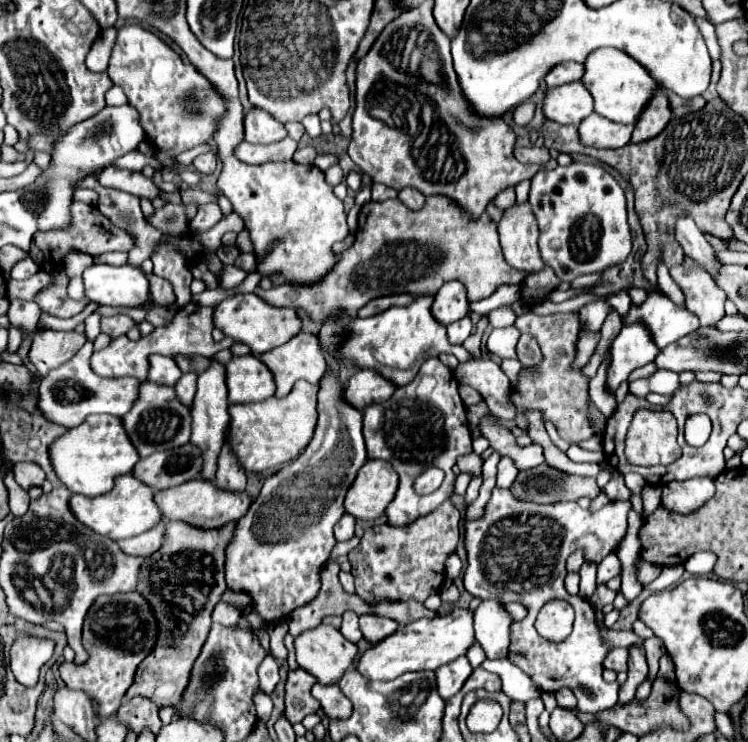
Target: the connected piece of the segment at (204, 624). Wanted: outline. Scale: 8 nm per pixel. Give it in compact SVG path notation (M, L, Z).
M167 521L165 541L159 551L145 559L137 591L151 603L159 621L159 639L153 653L139 665L131 689L125 697L147 697L157 707L177 705L195 659L211 627L211 611L219 603L225 585L225 547L235 531L235 523L223 529L195 529L183 521Z

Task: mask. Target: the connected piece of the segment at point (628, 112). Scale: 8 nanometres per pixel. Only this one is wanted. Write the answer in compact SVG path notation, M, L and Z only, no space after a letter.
M597 49L593 51L585 61L585 75L583 83L589 89L589 93L595 99L595 113L615 121L615 123L635 123L639 119L639 113L645 109L647 101L657 91L665 91L647 69L633 57L629 57L625 51L619 49Z

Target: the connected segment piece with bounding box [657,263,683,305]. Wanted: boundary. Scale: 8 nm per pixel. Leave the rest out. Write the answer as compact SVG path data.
M663 263L657 265L657 283L659 283L659 289L661 289L667 297L671 297L675 303L683 305L683 293L681 293L679 287L675 285L675 281L673 281L671 275L669 275L669 269L667 269Z

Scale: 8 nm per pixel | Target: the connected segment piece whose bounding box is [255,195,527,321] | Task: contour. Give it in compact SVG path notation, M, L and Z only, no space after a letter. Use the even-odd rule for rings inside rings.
M431 195L419 211L407 211L399 199L363 205L355 243L341 255L335 269L331 269L319 285L283 283L269 291L257 287L255 293L269 305L305 309L313 321L325 321L335 309L357 317L357 311L365 303L383 295L437 293L443 283L453 279L467 287L469 301L479 301L493 295L499 285L519 285L525 277L527 273L519 273L519 269L505 263L497 223L487 213L473 219L467 209L459 209L449 197Z

